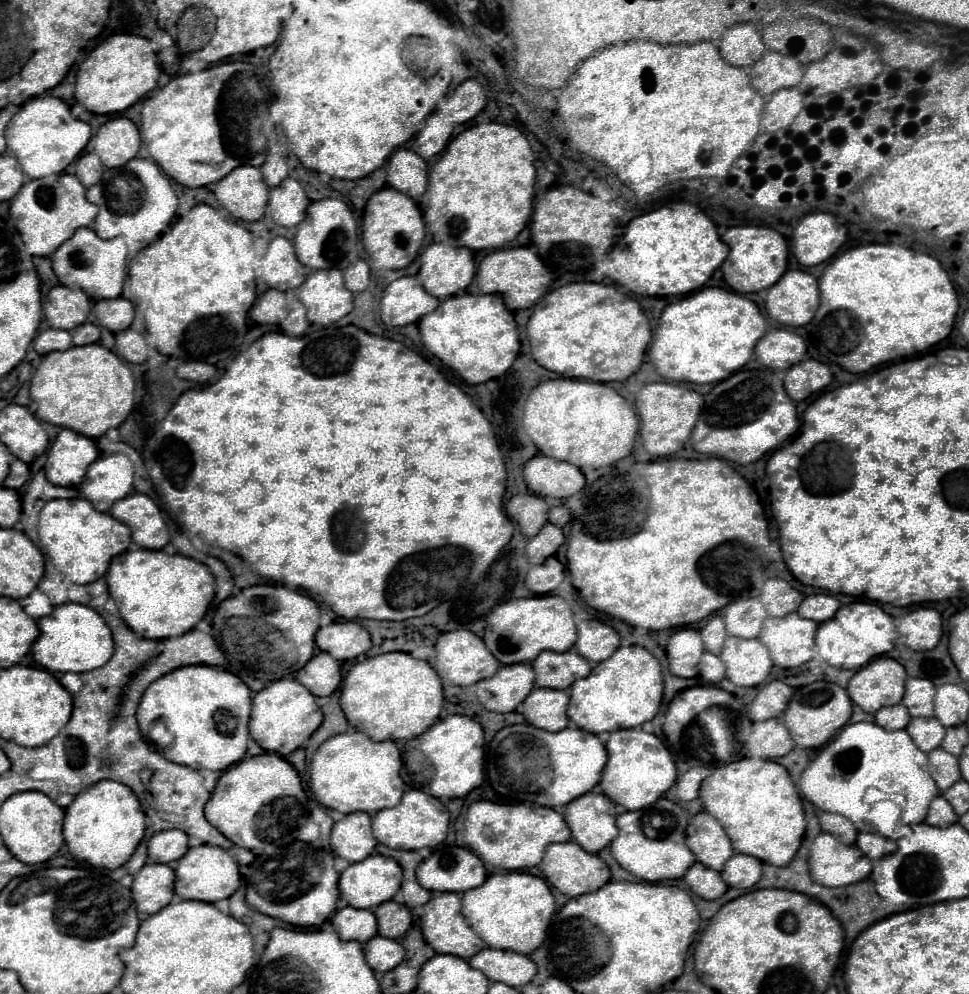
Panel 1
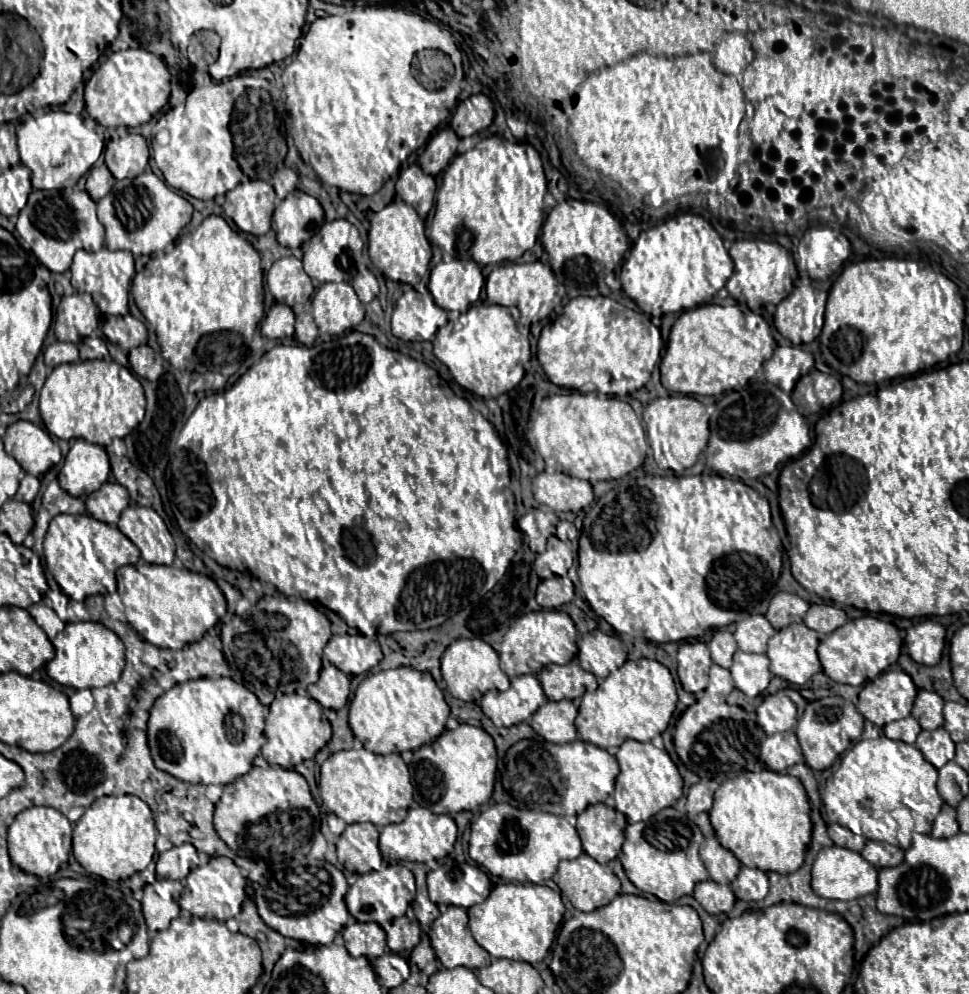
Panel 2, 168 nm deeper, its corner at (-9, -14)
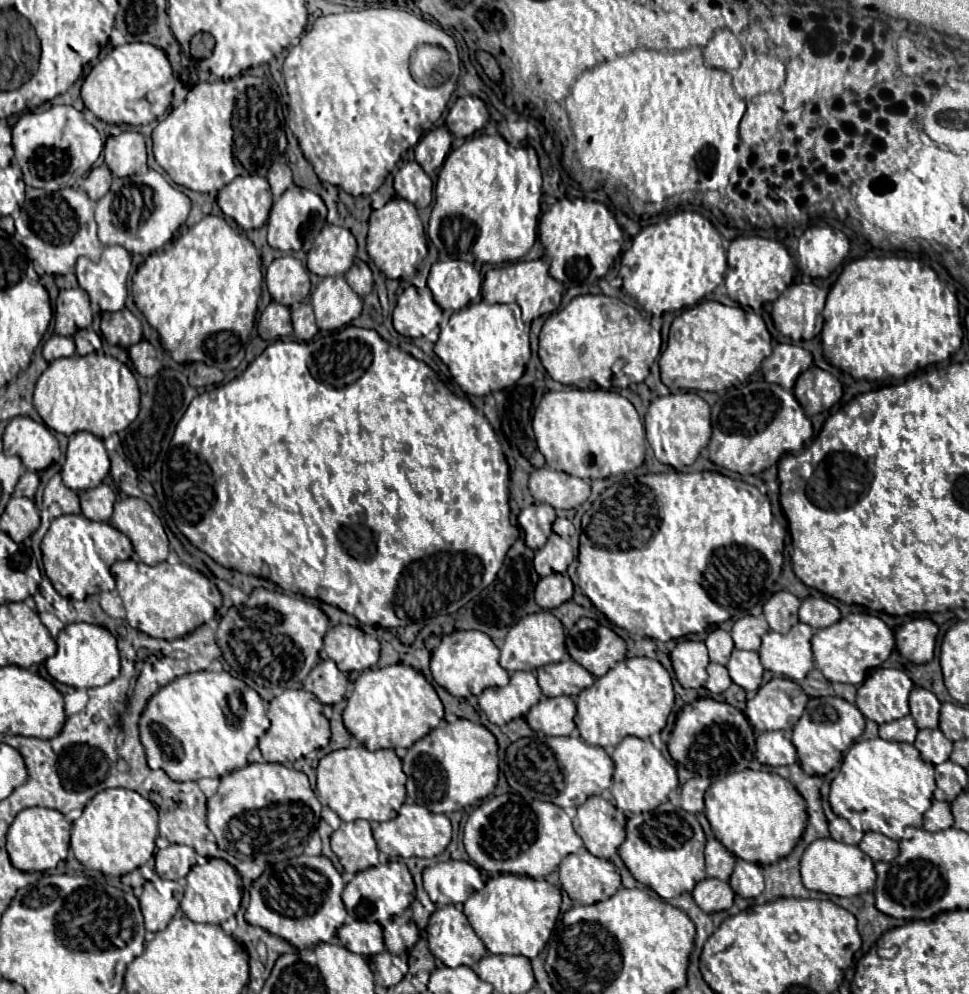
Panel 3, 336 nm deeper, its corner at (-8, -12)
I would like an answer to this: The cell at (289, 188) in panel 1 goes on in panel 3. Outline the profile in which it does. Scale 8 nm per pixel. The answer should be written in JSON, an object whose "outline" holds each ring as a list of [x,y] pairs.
{"outline":[[[292,184],[280,198],[274,200],[274,206],[268,218],[268,244],[282,252],[298,252],[304,248],[306,242],[314,242],[314,238],[320,234],[324,224],[326,224],[324,200],[314,192]]]}

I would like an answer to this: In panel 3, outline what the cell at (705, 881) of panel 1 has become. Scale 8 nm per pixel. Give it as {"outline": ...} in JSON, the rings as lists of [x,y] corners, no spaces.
{"outline":[[[706,878],[700,884],[696,884],[696,888],[692,890],[692,898],[704,912],[712,914],[712,912],[728,910],[734,902],[734,892],[730,884],[724,880]]]}

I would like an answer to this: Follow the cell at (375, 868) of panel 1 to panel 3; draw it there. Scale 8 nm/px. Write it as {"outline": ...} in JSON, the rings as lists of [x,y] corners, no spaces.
{"outline":[[[390,862],[390,864],[380,864],[368,870],[358,872],[344,888],[342,900],[344,906],[348,908],[348,914],[356,920],[366,920],[366,922],[378,922],[378,924],[388,924],[392,916],[400,916],[406,910],[406,892],[408,892],[408,906],[414,900],[414,882],[410,872],[406,872],[404,862]]]}

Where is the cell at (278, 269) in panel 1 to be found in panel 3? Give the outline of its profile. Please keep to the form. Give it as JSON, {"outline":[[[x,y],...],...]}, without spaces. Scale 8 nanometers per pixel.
{"outline":[[[294,256],[276,258],[266,270],[266,286],[274,302],[292,306],[310,294],[308,270]]]}

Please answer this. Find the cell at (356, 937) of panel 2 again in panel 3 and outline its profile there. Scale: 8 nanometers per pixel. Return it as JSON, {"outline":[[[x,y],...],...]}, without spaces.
{"outline":[[[364,920],[346,922],[344,926],[338,928],[338,938],[340,944],[354,954],[374,956],[384,950],[382,928],[376,922],[364,922]]]}

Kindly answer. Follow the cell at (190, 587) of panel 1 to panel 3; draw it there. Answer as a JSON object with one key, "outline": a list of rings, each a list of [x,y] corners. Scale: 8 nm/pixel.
{"outline":[[[130,558],[124,562],[114,562],[110,572],[114,574],[116,590],[124,602],[128,624],[152,638],[182,638],[214,618],[222,605],[222,596],[216,584],[182,562],[174,566],[168,562],[146,566],[144,562],[134,562]]]}

